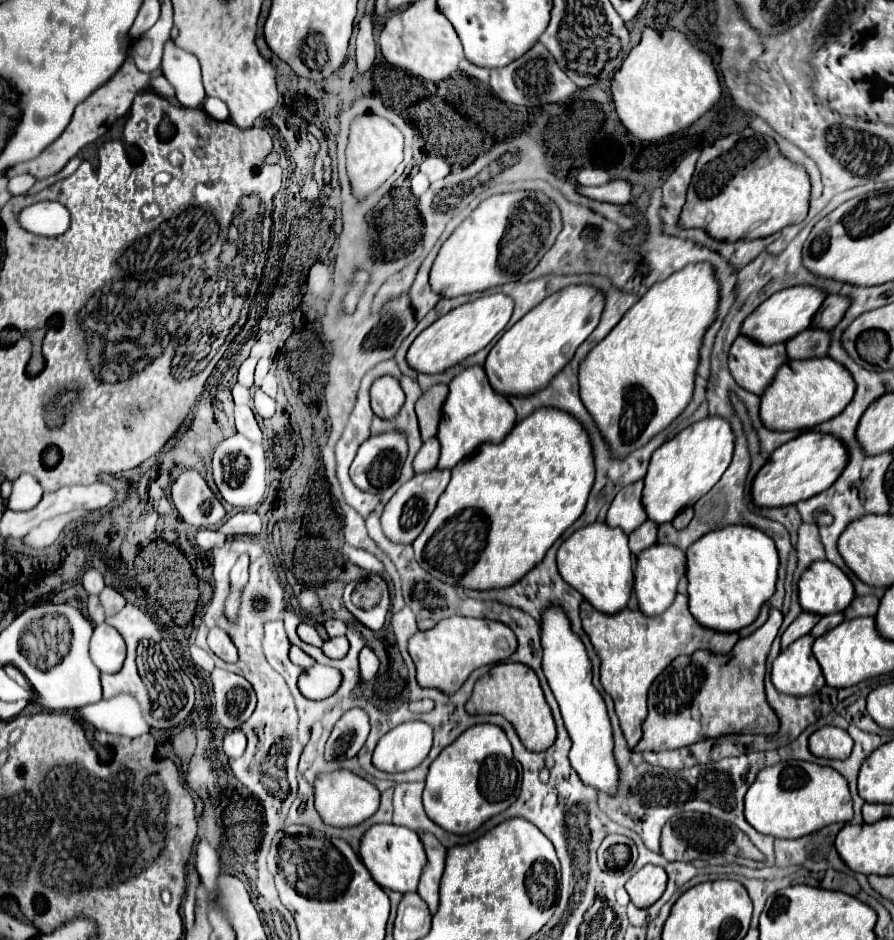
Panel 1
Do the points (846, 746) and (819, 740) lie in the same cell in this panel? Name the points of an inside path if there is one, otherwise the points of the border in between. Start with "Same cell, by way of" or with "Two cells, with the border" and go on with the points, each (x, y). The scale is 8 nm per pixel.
Same cell, by way of (824, 753)

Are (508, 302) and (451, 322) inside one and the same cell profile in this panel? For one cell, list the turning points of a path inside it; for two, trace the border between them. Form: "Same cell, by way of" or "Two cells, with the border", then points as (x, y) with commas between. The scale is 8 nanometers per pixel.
Same cell, by way of (488, 306)

